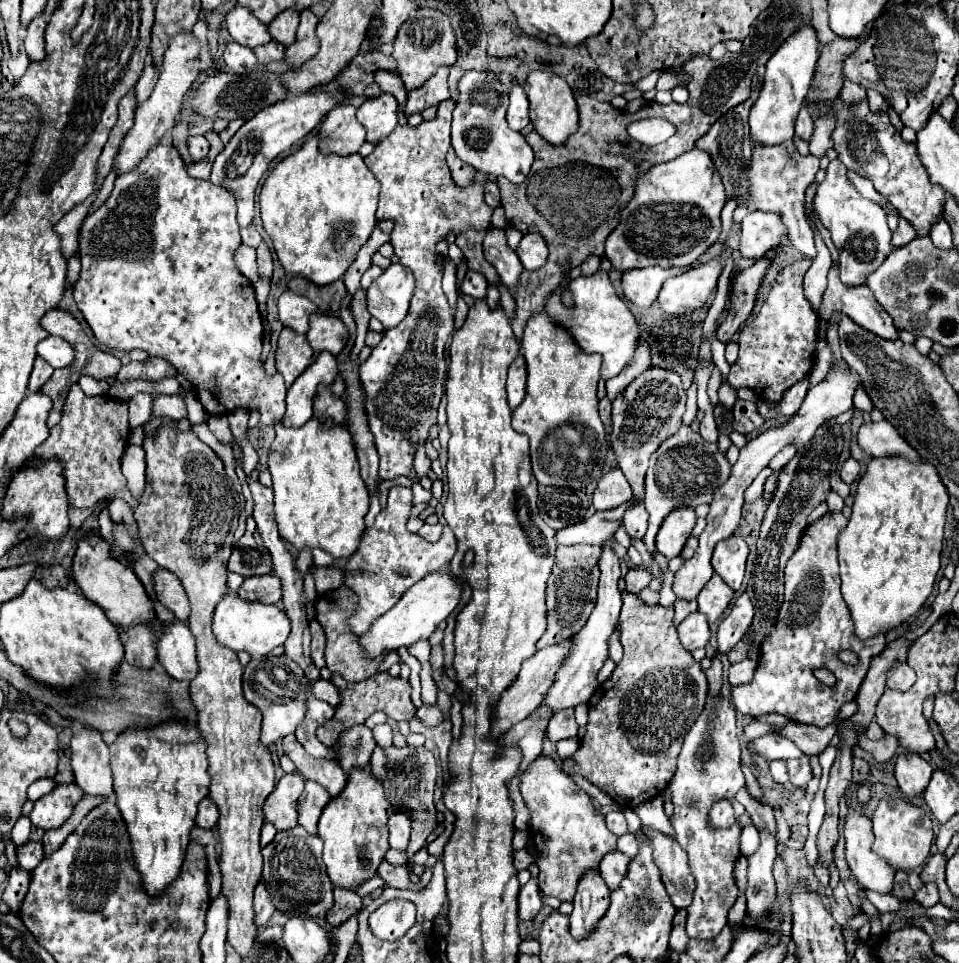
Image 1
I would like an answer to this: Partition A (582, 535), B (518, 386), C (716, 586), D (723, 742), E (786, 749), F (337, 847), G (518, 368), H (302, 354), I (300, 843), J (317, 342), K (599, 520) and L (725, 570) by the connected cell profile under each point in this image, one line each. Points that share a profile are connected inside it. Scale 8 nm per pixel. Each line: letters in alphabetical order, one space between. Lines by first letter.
A K
B G
C
D
E
F
H
I
J
L

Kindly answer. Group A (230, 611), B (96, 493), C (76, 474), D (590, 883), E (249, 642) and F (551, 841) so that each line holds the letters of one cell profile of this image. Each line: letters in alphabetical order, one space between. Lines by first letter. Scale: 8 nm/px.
A E
B C
D
F

